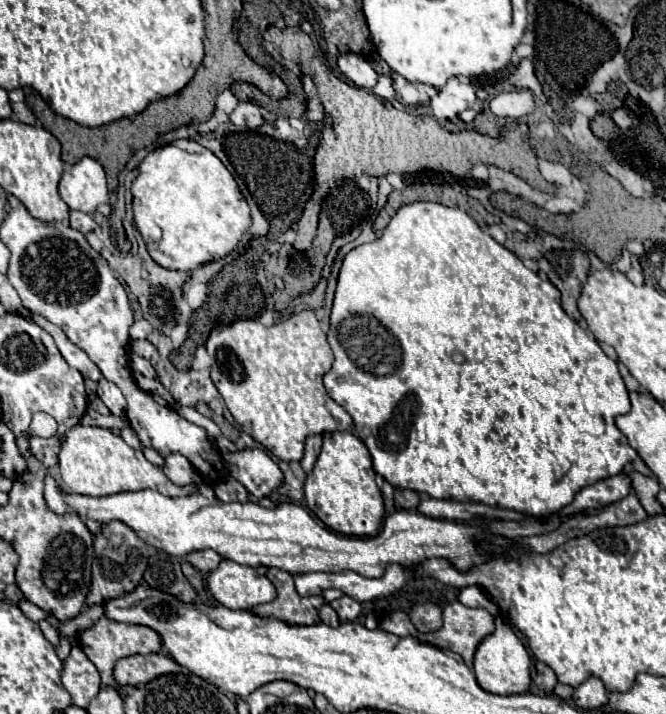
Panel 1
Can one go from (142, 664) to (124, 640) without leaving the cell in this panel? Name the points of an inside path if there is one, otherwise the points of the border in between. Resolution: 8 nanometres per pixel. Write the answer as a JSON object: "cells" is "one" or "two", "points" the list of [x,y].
{"cells":"two","points":[[114,685],[113,670],[115,664],[120,659],[130,657],[130,655],[149,655],[150,653],[164,651]]}

